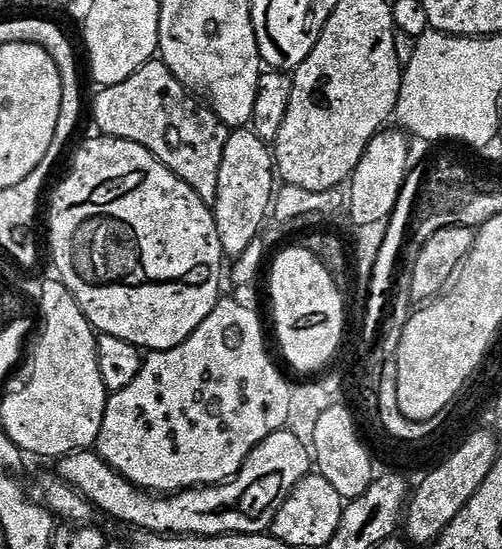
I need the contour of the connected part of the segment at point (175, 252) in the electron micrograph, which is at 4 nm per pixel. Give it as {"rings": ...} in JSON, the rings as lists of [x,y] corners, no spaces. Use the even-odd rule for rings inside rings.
{"rings":[[[96,138],[87,140],[74,153],[69,176],[58,185],[57,192],[53,195],[53,204],[49,207],[49,247],[53,250],[53,263],[58,271],[56,274],[83,309],[94,332],[119,337],[149,353],[178,347],[183,341],[187,341],[187,337],[191,337],[191,333],[195,333],[195,329],[199,329],[199,325],[203,325],[203,321],[207,321],[223,295],[221,262],[226,262],[227,256],[219,241],[219,229],[215,225],[210,204],[203,202],[182,179],[171,173],[171,169],[163,166],[150,151],[143,149],[143,145],[135,145],[126,139]]]}

